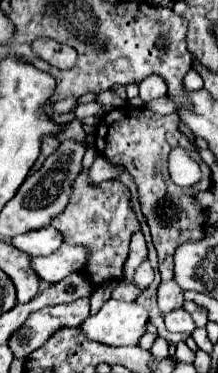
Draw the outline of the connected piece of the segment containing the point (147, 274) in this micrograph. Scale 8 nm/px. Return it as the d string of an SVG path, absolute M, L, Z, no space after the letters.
M145 260L145 262L135 270L135 276L133 276L131 284L135 284L139 290L145 290L151 282L153 282L153 268L151 268L151 264Z

